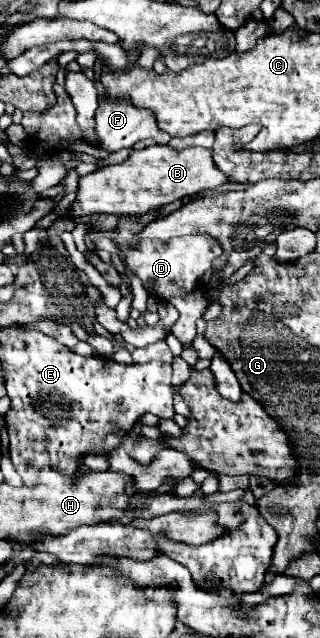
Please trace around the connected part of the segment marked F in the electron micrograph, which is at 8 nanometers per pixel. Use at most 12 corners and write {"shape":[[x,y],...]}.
{"shape":[[101,100],[101,148],[131,148],[145,138],[171,140],[155,114],[131,100]]}

